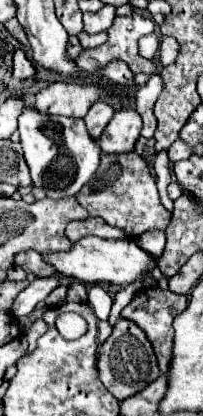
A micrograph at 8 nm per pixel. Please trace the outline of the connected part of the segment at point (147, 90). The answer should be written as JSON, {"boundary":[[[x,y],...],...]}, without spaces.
{"boundary":[[[150,76],[150,80],[138,88],[136,92],[136,110],[144,120],[144,128],[142,128],[142,136],[154,136],[154,126],[156,126],[156,118],[154,118],[154,104],[158,94],[162,92],[162,78],[158,76]]]}

